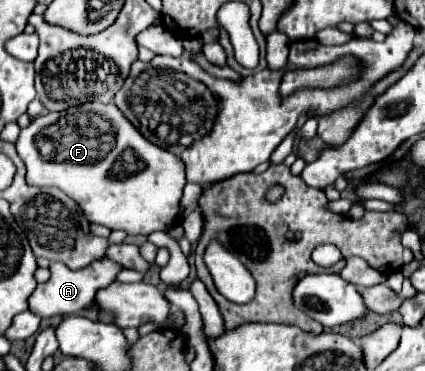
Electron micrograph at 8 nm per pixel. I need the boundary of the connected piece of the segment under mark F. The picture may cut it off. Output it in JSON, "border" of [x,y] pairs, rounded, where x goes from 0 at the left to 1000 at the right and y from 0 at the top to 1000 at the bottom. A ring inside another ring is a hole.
{"border":[[[212,275],[155,302],[89,313],[56,345],[38,377],[42,420],[61,442],[61,491],[71,501],[127,501],[160,523],[216,604],[259,620],[292,620],[301,636],[400,620],[419,593],[419,550],[438,496],[433,442],[409,415],[348,383],[268,280]]]}

